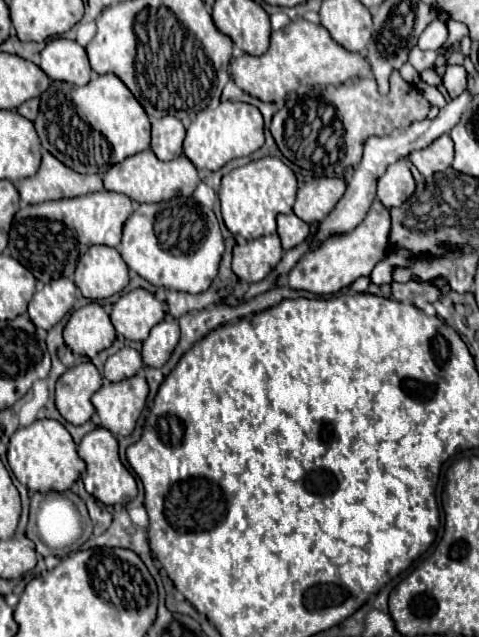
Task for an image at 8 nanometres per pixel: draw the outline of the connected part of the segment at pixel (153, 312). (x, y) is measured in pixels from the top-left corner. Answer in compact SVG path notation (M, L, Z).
M131 290L123 294L111 310L111 322L115 332L125 340L143 342L151 328L165 318L165 304L159 302L147 290Z

